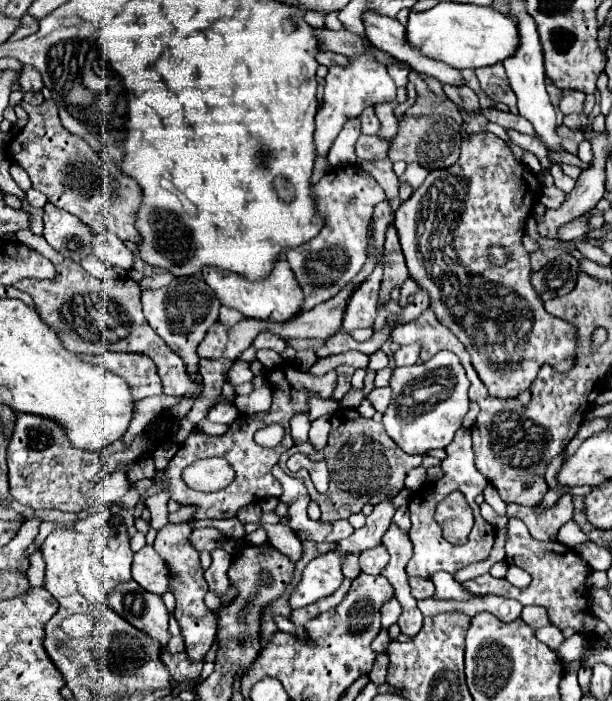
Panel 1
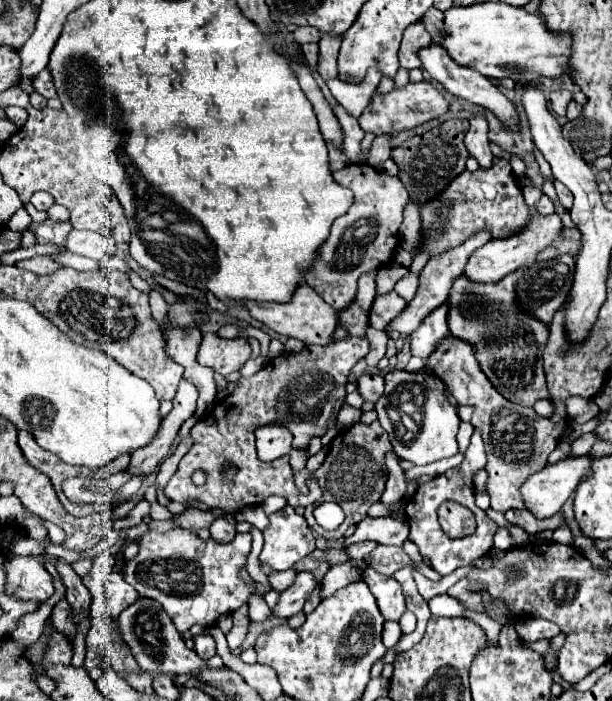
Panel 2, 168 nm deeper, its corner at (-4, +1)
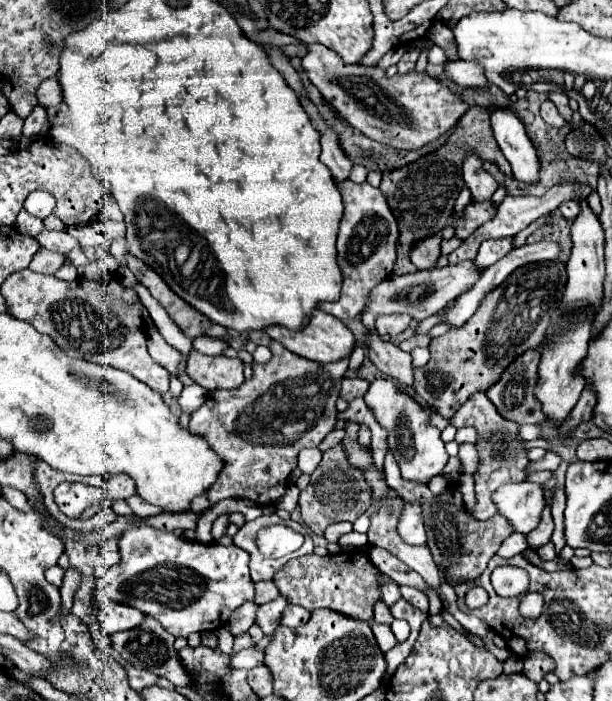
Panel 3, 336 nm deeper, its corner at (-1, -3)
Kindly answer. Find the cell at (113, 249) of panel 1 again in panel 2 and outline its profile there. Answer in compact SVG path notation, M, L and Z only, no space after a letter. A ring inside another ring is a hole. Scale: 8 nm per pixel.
M72 229L68 239L64 241L66 249L76 253L76 255L84 255L84 257L92 257L96 261L114 255L114 241L108 235L100 235L96 231L76 231Z

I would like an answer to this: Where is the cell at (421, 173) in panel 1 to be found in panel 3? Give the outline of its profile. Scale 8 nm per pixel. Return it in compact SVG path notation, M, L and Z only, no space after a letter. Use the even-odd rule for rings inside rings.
M345 179L337 183L337 189L343 195L345 203L345 213L337 235L337 265L343 275L343 289L341 297L335 303L321 303L319 309L349 323L357 313L363 311L371 289L393 273L399 227L379 187L373 187L367 181L359 185L351 179Z

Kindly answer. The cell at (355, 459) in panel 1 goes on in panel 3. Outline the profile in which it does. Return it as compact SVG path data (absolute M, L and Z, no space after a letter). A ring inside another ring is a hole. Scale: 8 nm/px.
M335 445L333 449L323 453L323 459L319 467L311 475L311 483L307 489L301 491L299 495L299 509L305 525L317 533L323 535L327 525L337 523L337 521L355 521L373 501L373 489L367 483L365 471L353 467L349 463L349 457L345 453L345 445Z

